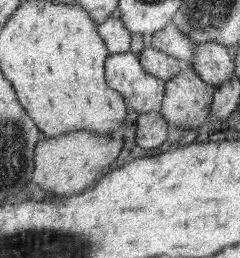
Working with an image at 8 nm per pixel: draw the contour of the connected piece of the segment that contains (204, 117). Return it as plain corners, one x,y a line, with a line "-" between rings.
185,64
177,77
166,82
162,113
177,129
200,127
211,118
217,87
205,83
195,69

